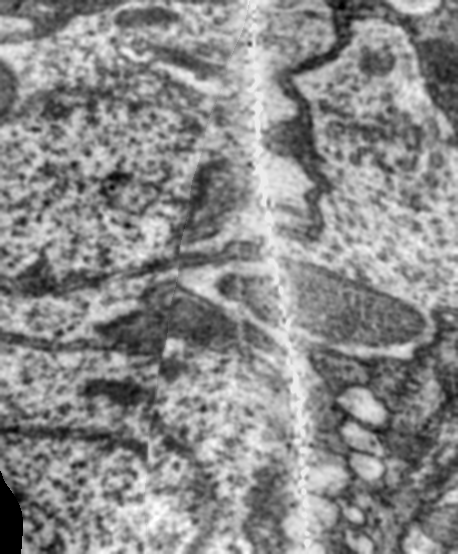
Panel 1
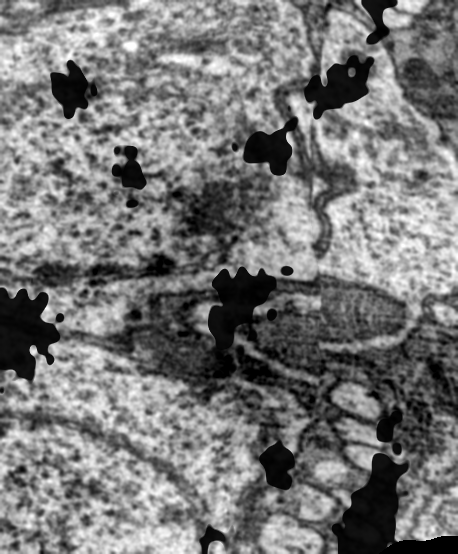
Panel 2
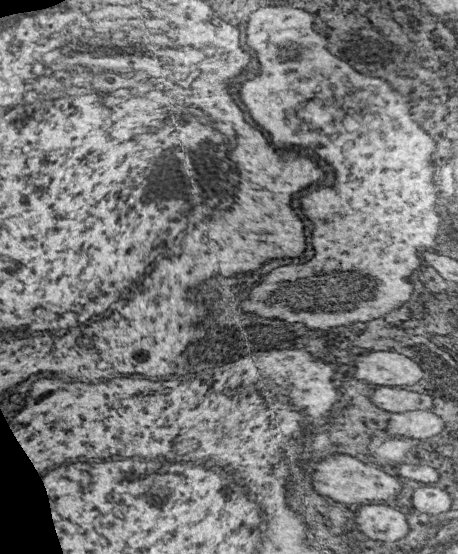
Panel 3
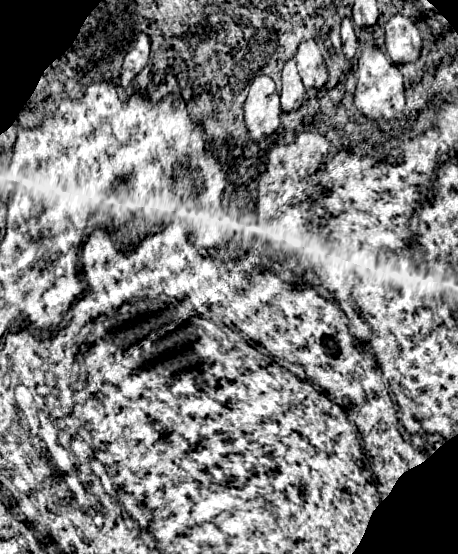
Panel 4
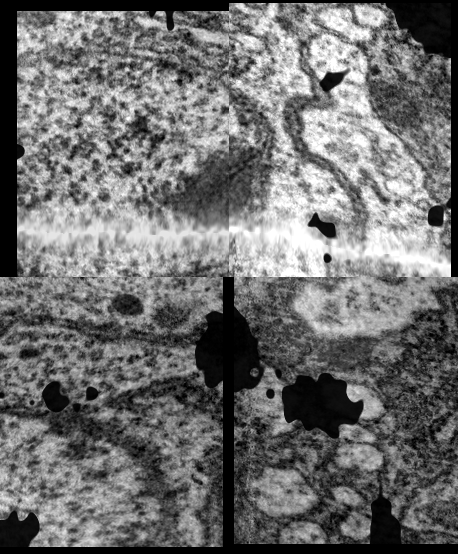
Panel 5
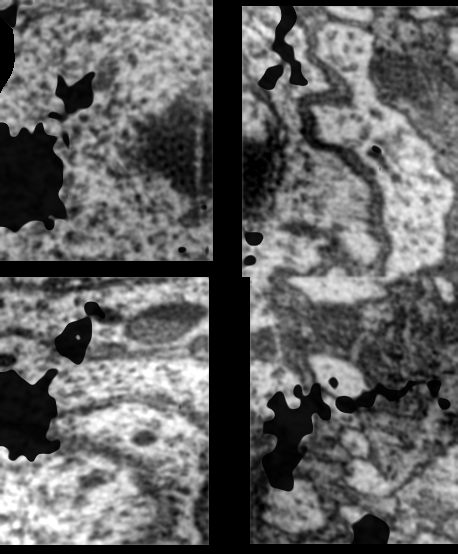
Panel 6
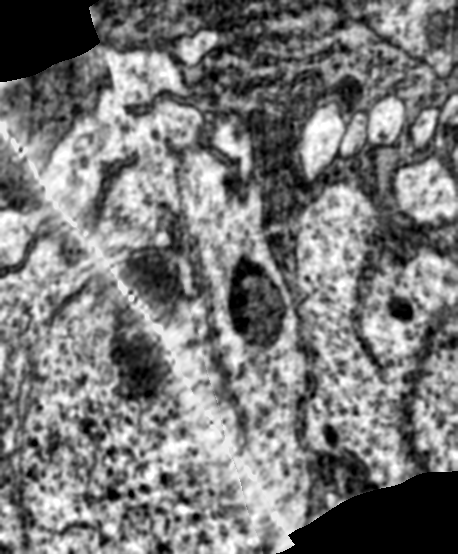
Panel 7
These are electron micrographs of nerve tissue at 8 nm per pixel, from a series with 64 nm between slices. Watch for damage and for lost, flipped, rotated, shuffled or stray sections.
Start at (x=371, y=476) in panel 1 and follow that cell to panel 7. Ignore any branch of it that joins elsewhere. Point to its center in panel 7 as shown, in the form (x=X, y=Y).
(x=386, y=119)

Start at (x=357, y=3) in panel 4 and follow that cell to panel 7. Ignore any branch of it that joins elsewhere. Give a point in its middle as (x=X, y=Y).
(x=454, y=112)

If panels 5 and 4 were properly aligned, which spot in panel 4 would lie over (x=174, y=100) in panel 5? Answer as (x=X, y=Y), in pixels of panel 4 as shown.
(x=120, y=436)

